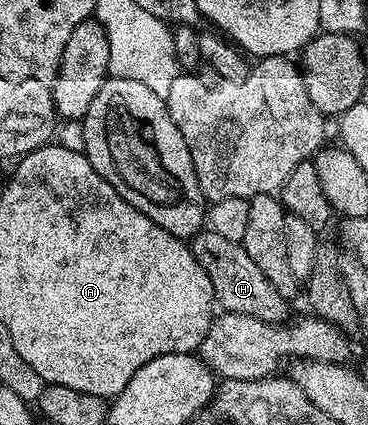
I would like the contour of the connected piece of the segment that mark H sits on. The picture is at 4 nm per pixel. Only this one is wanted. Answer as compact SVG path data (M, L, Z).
M203 228L189 239L188 245L192 256L196 256L204 272L208 272L208 280L212 280L215 303L225 313L243 314L261 322L279 324L285 323L291 317L291 303L284 296L280 296L280 292L272 288L272 284L268 284L268 276L264 276L264 272L256 268L256 260L248 256L240 242L224 240L224 236L220 236L216 231Z

